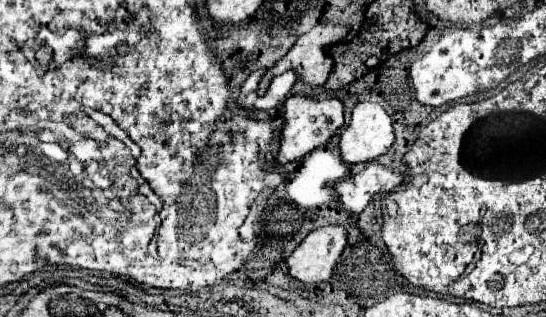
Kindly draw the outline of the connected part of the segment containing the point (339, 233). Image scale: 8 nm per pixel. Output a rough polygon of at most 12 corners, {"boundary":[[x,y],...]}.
{"boundary":[[339,224],[311,230],[287,258],[289,276],[327,282],[347,244]]}

